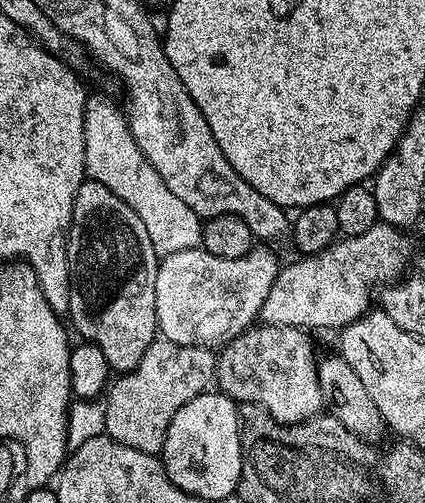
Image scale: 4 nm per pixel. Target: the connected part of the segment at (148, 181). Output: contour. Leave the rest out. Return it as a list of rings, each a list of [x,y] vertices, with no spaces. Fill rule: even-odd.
[[[88,97],[84,108],[84,134],[86,135],[85,174],[91,180],[102,183],[102,187],[110,187],[138,219],[146,226],[150,234],[150,243],[154,243],[154,251],[160,257],[170,255],[174,251],[195,249],[200,245],[202,219],[174,191],[162,183],[162,175],[150,167],[146,155],[134,143],[134,137],[128,127],[127,116],[119,104],[114,105],[104,97]]]

